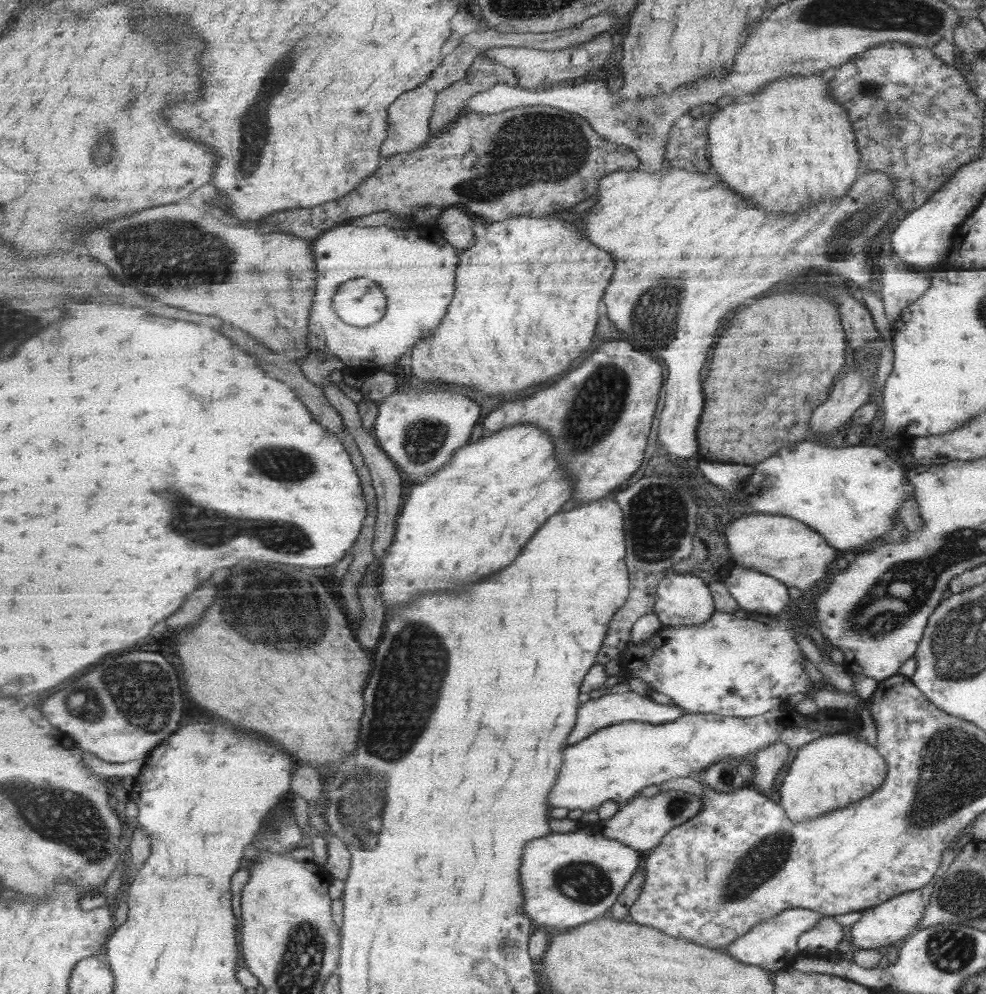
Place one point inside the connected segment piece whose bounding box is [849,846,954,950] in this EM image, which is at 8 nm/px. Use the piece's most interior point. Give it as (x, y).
(888, 922)

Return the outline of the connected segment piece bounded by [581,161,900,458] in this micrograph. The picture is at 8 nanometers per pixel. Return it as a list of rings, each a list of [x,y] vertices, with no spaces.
[[[672,161],[666,163],[659,172],[647,172],[640,169],[631,171],[621,170],[608,174],[601,179],[600,185],[598,186],[598,201],[588,210],[588,213],[583,214],[581,225],[583,230],[587,230],[587,238],[591,238],[591,242],[595,242],[599,248],[611,250],[611,254],[615,254],[617,272],[615,272],[615,278],[613,278],[611,286],[607,288],[607,298],[603,298],[605,304],[607,304],[607,308],[609,308],[609,318],[617,324],[617,328],[621,332],[625,332],[629,336],[633,334],[635,336],[633,340],[639,344],[639,348],[645,354],[651,354],[653,358],[665,361],[665,364],[668,366],[668,379],[665,383],[666,404],[659,419],[659,438],[664,444],[663,448],[665,448],[661,452],[669,452],[683,458],[697,458],[699,454],[698,428],[702,410],[705,407],[705,396],[701,390],[702,386],[699,386],[699,382],[702,382],[701,368],[703,368],[703,362],[705,362],[705,354],[707,354],[709,346],[713,344],[713,336],[715,336],[715,330],[719,328],[719,320],[727,312],[731,312],[735,306],[743,304],[743,300],[753,298],[753,296],[765,292],[767,288],[771,288],[777,282],[781,282],[781,280],[801,276],[803,270],[811,268],[811,264],[813,264],[813,268],[827,270],[827,272],[847,278],[848,281],[855,282],[857,286],[863,288],[863,292],[859,292],[856,295],[869,311],[875,332],[880,337],[881,344],[892,346],[889,324],[887,324],[888,320],[884,315],[884,304],[877,294],[873,294],[870,291],[871,280],[874,279],[871,263],[871,252],[873,250],[869,247],[868,242],[879,232],[879,229],[885,224],[887,219],[897,216],[900,213],[898,211],[898,200],[892,195],[893,191],[892,182],[886,174],[865,168],[863,171],[859,171],[859,175],[852,182],[850,189],[841,198],[822,198],[822,200],[815,203],[815,206],[810,206],[803,210],[803,212],[799,210],[799,212],[792,212],[791,214],[787,214],[787,216],[783,216],[786,212],[761,212],[761,210],[753,208],[750,198],[746,198],[743,194],[737,194],[725,182],[708,180],[703,173],[678,167]]]

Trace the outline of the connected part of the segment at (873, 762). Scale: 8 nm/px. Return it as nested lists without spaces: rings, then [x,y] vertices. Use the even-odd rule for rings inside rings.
[[[828,734],[799,747],[779,786],[779,806],[791,822],[811,820],[841,809],[879,789],[885,764],[875,747],[853,734]]]

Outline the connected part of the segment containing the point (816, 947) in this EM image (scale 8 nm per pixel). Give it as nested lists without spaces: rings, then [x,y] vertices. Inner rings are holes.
[[[822,917],[799,935],[796,942],[800,956],[829,957],[837,953],[843,931],[833,917]]]

